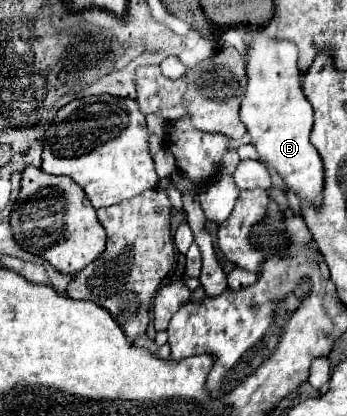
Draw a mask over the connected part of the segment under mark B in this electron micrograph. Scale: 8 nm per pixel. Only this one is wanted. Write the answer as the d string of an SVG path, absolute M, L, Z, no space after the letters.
M262 29L252 31L246 57L248 87L240 105L240 119L252 137L260 163L272 167L282 177L286 189L298 199L320 209L324 197L324 165L320 153L310 143L312 105L306 101L300 87L296 59L298 49L288 41L276 41L264 35Z

